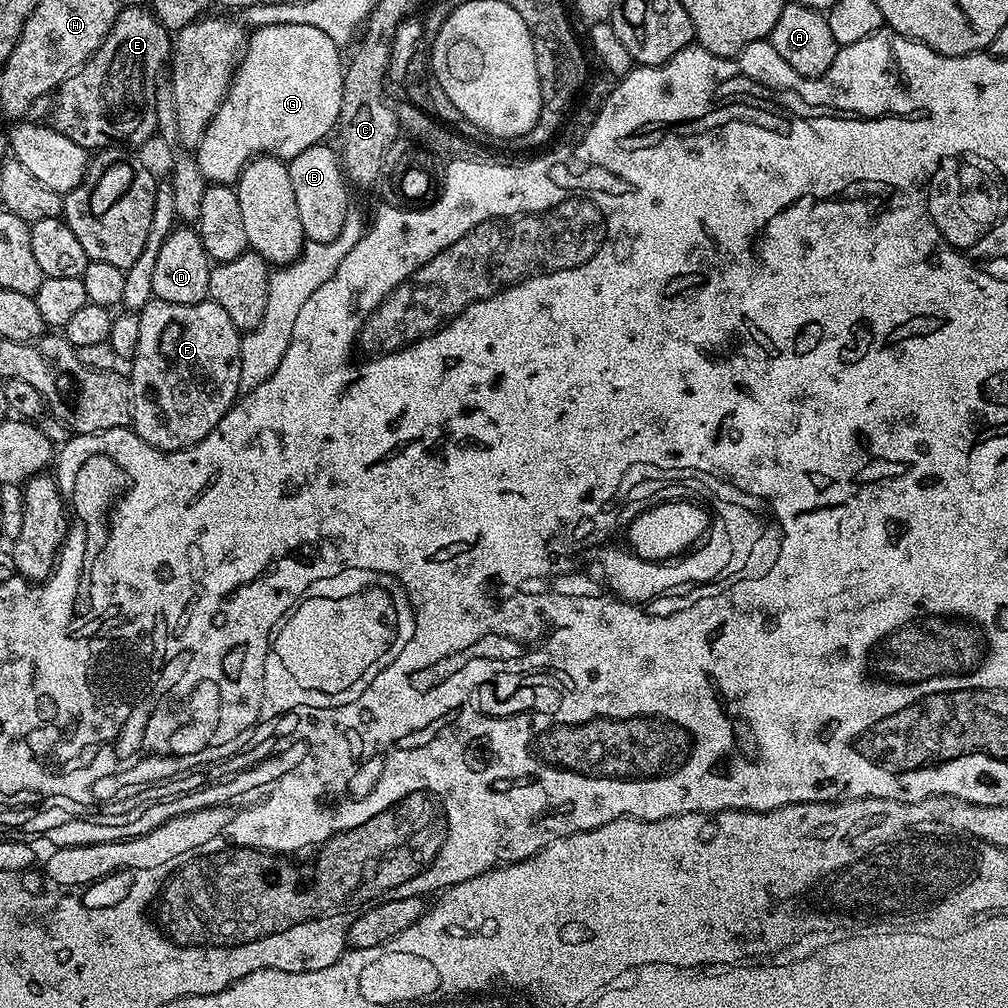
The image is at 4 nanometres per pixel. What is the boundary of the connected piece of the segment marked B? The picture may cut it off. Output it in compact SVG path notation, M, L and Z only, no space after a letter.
M321 142L307 147L301 154L290 160L288 173L293 187L294 198L297 199L298 216L301 219L303 234L307 241L332 242L342 232L342 226L348 220L348 187L343 174L343 167L335 152Z

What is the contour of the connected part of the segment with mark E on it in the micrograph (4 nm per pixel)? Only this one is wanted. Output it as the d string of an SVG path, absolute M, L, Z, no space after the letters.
M128 6L121 7L120 13L116 16L116 24L110 30L110 34L102 42L102 46L96 53L92 55L91 60L88 60L81 68L72 73L71 76L64 79L64 83L60 85L58 91L54 96L54 103L50 115L51 127L55 128L58 134L66 134L66 138L70 138L70 142L78 142L78 146L87 148L89 150L108 150L113 146L120 146L116 144L124 144L127 140L132 140L136 136L136 140L140 144L144 144L148 139L153 138L156 132L155 122L155 92L160 79L160 71L165 71L166 65L170 60L170 53L173 48L173 37L170 35L167 28L164 27L161 21L157 20L155 15L147 7L144 8L128 8Z

